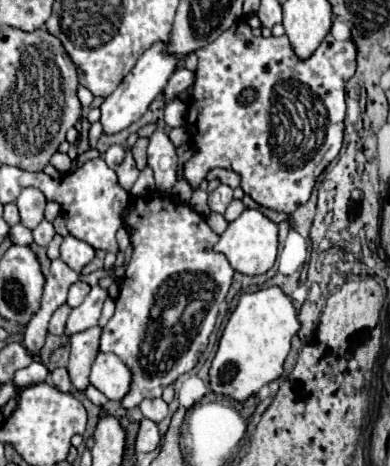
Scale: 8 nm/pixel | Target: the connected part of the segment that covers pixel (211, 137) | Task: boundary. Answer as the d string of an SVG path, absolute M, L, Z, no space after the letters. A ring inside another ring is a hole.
M238 21L216 41L208 43L208 47L198 49L196 55L198 69L194 83L194 105L198 115L190 135L198 151L194 151L194 157L186 163L184 177L196 189L210 169L232 169L242 175L240 187L258 205L284 213L296 211L310 199L318 175L342 147L342 121L346 111L344 85L356 73L356 45L352 37L346 41L336 41L332 33L328 33L320 47L306 61L300 61L286 35L254 37L252 29L244 21ZM274 133L276 145L270 145L270 137Z

